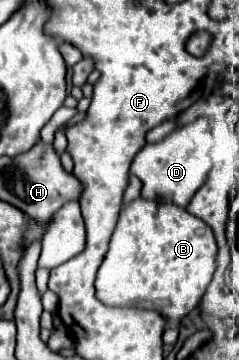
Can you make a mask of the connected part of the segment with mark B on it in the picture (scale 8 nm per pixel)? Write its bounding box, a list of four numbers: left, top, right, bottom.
[97,197,217,323]

